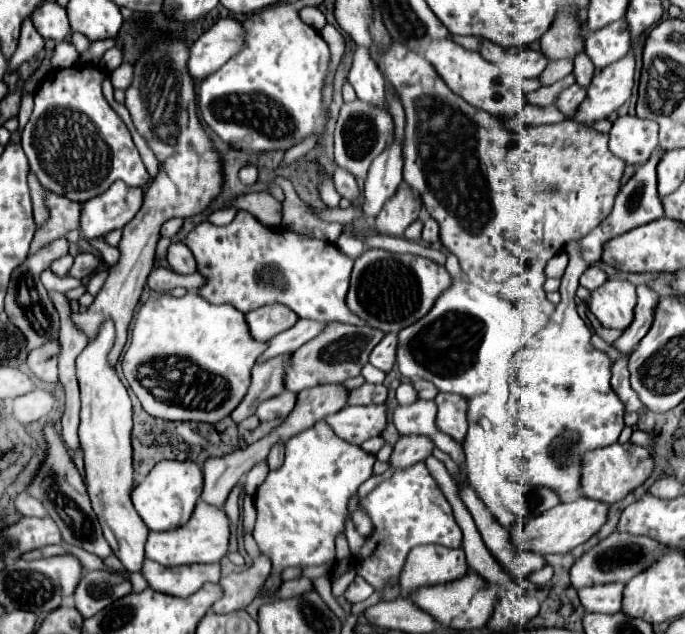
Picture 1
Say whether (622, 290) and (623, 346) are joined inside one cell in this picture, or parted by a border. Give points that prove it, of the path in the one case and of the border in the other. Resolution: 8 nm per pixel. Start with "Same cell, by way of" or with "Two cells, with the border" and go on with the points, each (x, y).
Two cells, with the border (622, 332), (630, 325), (630, 322), (633, 322), (634, 319), (634, 306), (637, 306), (638, 301), (636, 292), (637, 283)

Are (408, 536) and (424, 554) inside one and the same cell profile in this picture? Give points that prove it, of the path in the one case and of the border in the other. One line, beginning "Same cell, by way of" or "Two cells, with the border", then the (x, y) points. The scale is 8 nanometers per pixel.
Two cells, with the border (400, 596), (399, 579), (401, 571), (405, 566), (409, 553), (415, 547), (430, 544), (444, 545), (450, 548), (462, 546)

